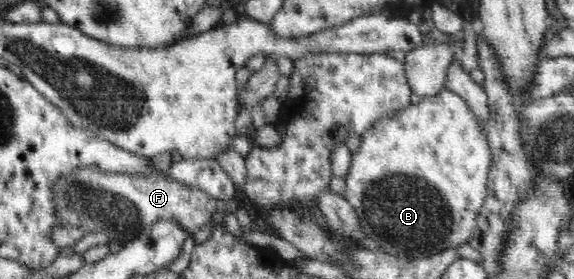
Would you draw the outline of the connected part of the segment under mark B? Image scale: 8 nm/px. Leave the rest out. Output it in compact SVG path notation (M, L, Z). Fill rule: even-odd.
M444 88L434 96L412 100L408 108L396 112L396 116L392 116L392 118L376 120L376 124L372 124L372 128L368 128L360 136L360 145L351 155L350 168L346 176L343 176L346 186L344 186L342 196L351 204L356 216L359 217L359 225L365 237L372 240L377 248L381 248L384 252L400 259L418 260L444 252L443 250L449 248L457 248L468 242L468 237L476 226L478 213L487 195L487 178L492 164L492 153L488 144L487 133L476 123L472 109L468 108L468 104L459 94Z

